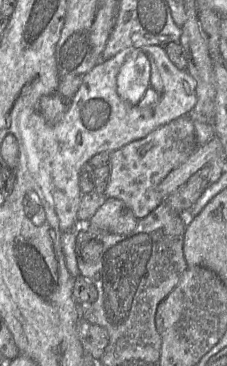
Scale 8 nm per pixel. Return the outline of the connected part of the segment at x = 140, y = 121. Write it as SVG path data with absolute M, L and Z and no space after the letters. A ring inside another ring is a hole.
M147 45L126 48L114 57L99 62L85 74L69 110L59 123L50 125L35 109L24 109L19 114L18 125L28 169L44 194L52 200L61 231L77 230L80 226L77 219L82 196L79 173L85 163L98 153L118 150L188 115L196 103L194 78L171 62L164 47ZM151 60L163 82L161 95L153 90Z

